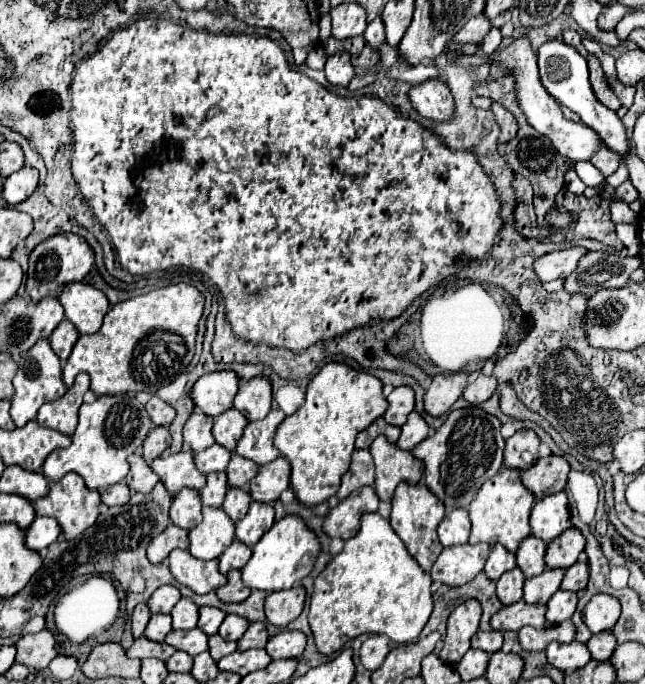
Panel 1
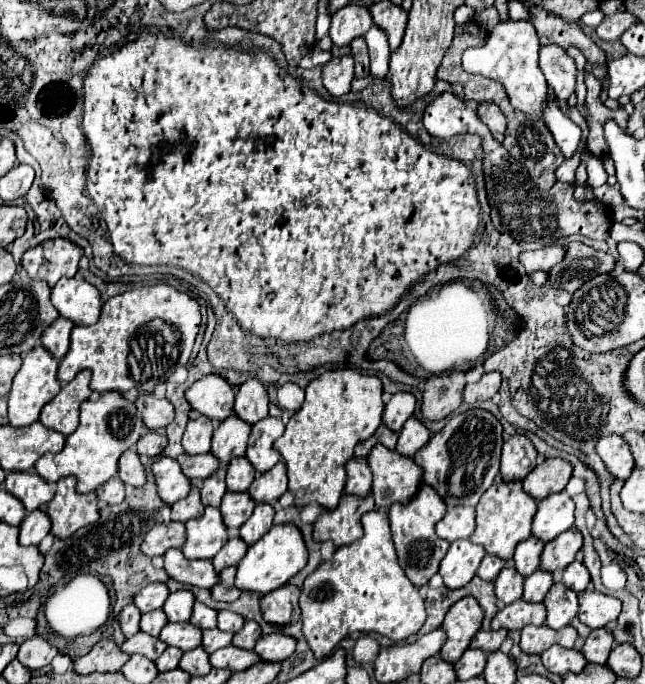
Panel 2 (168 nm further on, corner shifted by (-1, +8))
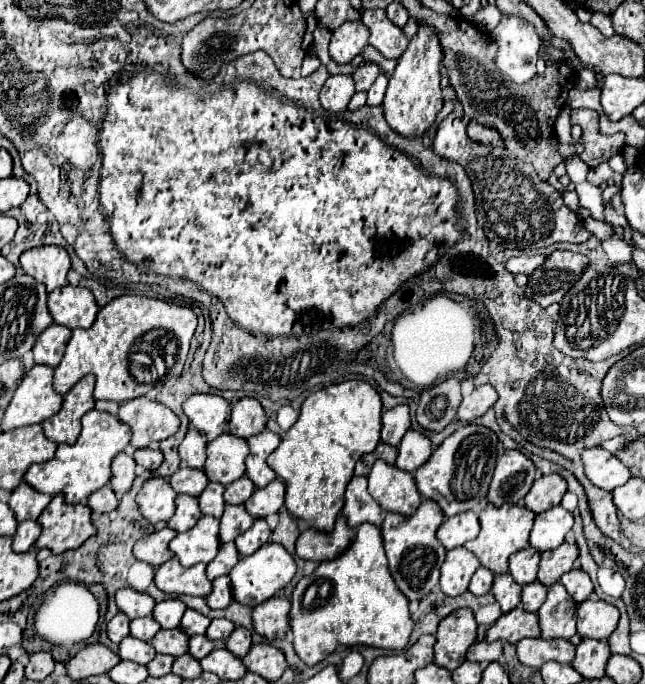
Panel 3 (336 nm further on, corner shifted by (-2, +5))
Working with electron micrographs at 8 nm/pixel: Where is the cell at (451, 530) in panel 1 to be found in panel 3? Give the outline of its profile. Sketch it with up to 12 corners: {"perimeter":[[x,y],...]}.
{"perimeter":[[473,510],[447,518],[437,530],[447,550],[479,534]]}

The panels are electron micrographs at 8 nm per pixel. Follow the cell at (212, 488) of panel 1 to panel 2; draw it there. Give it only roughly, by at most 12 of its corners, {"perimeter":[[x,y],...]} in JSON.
{"perimeter":[[218,469],[202,483],[202,505],[220,507],[226,493],[226,469]]}

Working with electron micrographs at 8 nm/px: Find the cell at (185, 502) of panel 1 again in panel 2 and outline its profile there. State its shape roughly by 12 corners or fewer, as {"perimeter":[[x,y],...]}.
{"perimeter":[[200,489],[172,505],[172,521],[198,519],[204,513]]}

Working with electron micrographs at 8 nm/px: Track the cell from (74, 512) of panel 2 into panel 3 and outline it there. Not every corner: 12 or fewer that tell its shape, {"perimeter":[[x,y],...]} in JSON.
{"perimeter":[[53,496],[37,548],[79,548],[97,532],[91,508]]}

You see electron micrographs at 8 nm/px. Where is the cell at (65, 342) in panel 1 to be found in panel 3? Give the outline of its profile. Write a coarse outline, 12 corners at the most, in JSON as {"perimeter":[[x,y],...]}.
{"perimeter":[[51,324],[35,342],[37,364],[55,368],[71,330]]}

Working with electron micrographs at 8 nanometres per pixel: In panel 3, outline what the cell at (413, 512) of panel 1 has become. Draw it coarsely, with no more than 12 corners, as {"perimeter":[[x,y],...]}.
{"perimeter":[[443,510],[387,512],[381,534],[391,576],[411,602],[439,584]]}

